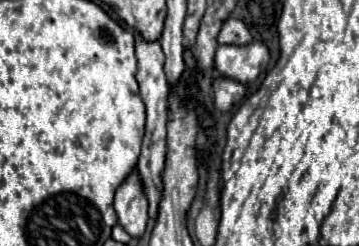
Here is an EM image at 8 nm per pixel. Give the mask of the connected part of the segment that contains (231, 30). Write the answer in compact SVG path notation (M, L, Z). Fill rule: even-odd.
M237 18L225 20L225 24L223 24L221 32L219 32L219 44L249 44L251 40L253 40L251 32Z

